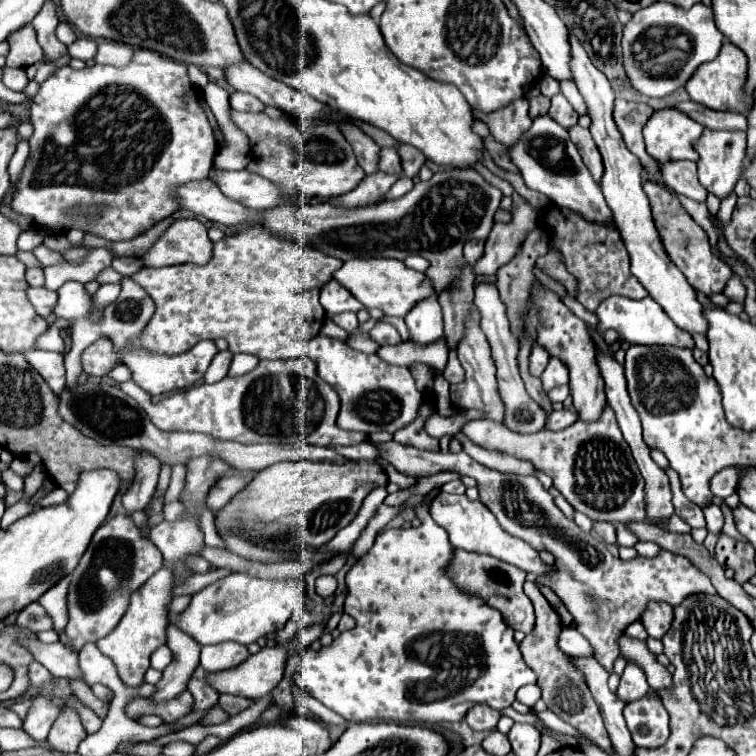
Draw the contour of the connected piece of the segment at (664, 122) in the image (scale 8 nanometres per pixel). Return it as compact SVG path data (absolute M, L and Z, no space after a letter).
M676 108L656 110L642 132L648 154L660 164L668 160L698 160L694 142L702 136L704 126L676 112Z

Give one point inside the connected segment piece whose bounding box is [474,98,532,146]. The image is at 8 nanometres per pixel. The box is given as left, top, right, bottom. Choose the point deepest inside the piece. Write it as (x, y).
(509, 123)

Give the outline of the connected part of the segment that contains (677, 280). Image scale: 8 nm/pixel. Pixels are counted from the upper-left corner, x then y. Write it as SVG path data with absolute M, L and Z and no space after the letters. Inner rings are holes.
M572 32L568 34L568 38L570 38L568 42L572 48L572 78L580 94L584 96L584 102L588 104L588 116L592 118L590 132L604 160L604 176L600 180L600 186L602 186L606 204L614 214L614 220L618 224L626 250L630 254L630 264L632 264L630 272L640 280L640 284L648 290L648 294L664 308L664 312L674 320L676 326L680 326L686 332L706 334L708 324L702 316L702 304L698 302L694 288L688 284L688 280L684 280L684 274L678 272L672 260L668 260L668 254L664 252L664 246L660 244L660 236L652 220L648 196L644 196L644 190L642 190L642 178L640 178L642 164L640 160L636 160L636 156L632 156L632 152L628 152L612 120L612 104L614 104L612 86L608 84L608 78L590 62L580 40L572 36Z

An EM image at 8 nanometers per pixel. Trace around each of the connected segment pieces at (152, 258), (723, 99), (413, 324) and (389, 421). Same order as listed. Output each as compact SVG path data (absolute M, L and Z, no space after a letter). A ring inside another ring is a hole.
M176 220L158 238L146 256L142 256L144 266L174 266L174 264L200 264L204 266L212 258L214 244L206 234L206 226L192 220Z
M728 40L722 44L722 50L718 54L716 60L702 64L700 68L696 68L696 72L692 74L692 80L688 80L688 84L684 86L690 100L708 106L712 110L730 110L730 112L746 112L750 110L752 102L744 100L742 94L742 86L746 80L746 56L744 52L740 52L740 48L736 48L734 44L730 44Z
M428 298L416 304L416 308L412 308L412 312L408 312L404 320L410 332L410 340L416 344L426 346L444 336L442 312L436 298Z
M322 334L310 340L308 356L316 362L320 378L326 380L340 396L340 428L366 434L382 430L394 434L396 430L404 428L404 424L416 420L422 394L416 390L414 378L406 366L390 366L376 354L358 352L346 342Z

